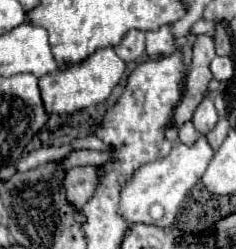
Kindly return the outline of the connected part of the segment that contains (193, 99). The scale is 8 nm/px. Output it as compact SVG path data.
M198 36L194 44L194 56L192 56L192 66L186 76L186 94L182 96L180 104L174 110L174 126L180 130L188 120L192 120L192 114L196 106L202 102L208 84L212 80L210 72L210 62L214 60L216 54L212 54L212 36Z

